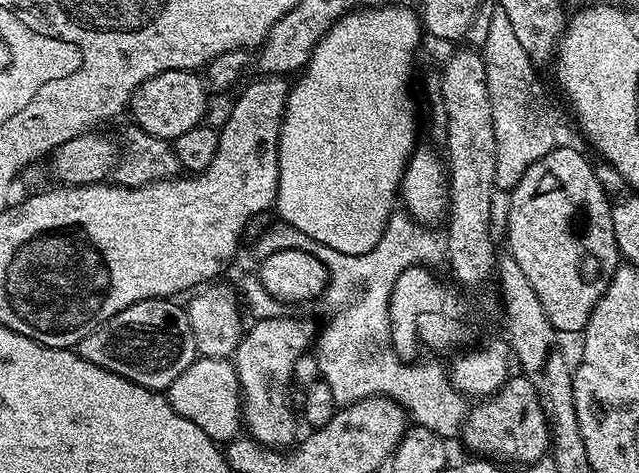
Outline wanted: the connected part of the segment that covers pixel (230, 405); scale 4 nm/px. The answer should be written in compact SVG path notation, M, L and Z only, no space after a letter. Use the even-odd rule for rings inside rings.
M195 357L194 363L176 380L172 380L168 397L172 408L180 416L192 420L213 442L225 444L239 437L244 426L242 416L242 390L238 387L238 374L233 361L225 358Z

